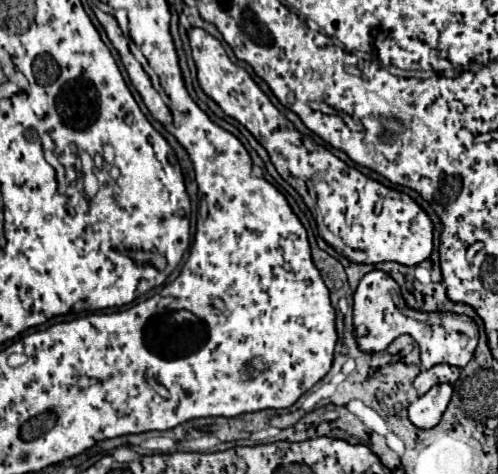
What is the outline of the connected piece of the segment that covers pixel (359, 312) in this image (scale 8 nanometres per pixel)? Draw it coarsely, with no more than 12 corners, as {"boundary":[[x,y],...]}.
{"boundary":[[370,271],[354,293],[364,353],[416,339],[424,369],[464,367],[478,343],[460,315],[406,307],[396,281]]}

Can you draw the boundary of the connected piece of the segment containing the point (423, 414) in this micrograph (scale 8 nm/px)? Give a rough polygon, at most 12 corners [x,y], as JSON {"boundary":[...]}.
{"boundary":[[450,385],[432,387],[408,409],[420,429],[438,425]]}

